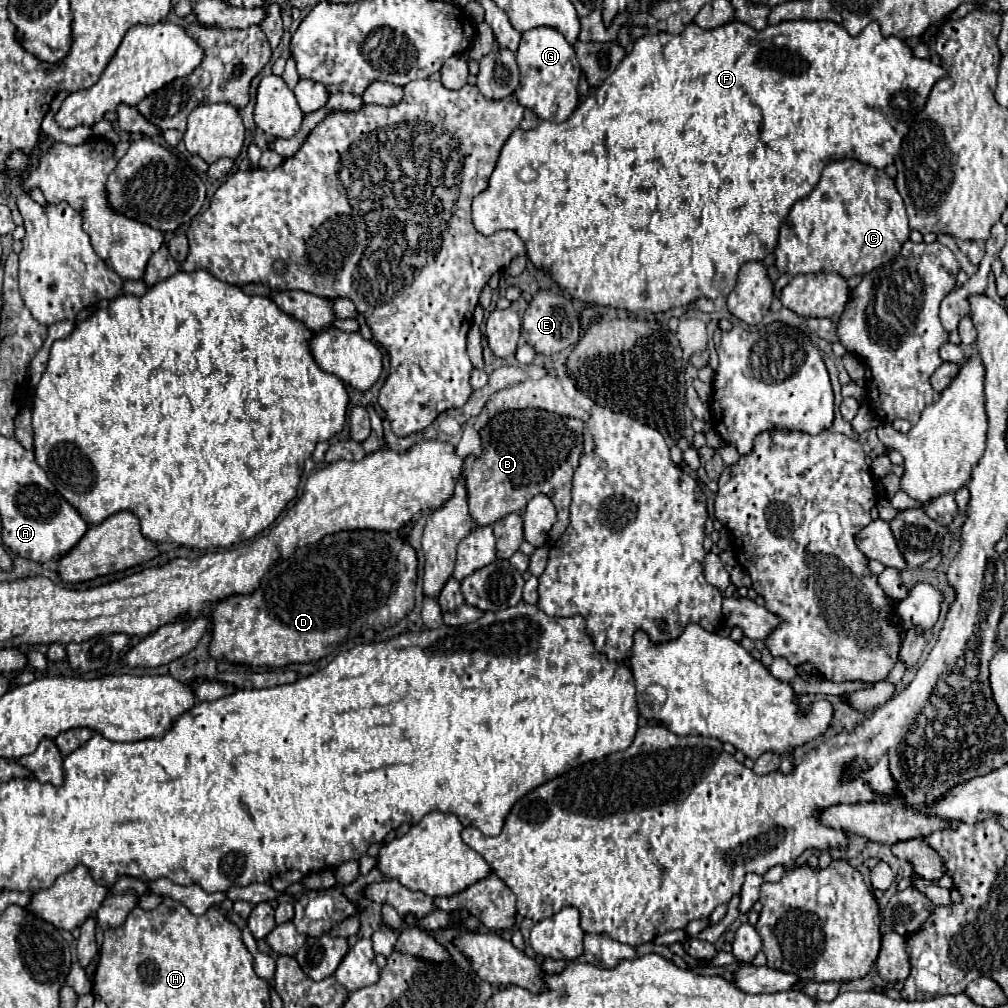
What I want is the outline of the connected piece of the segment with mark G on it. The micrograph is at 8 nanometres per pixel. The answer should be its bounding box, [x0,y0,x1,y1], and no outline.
[515,27,581,123]

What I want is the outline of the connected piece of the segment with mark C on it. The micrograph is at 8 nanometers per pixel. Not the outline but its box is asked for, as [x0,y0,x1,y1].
[775,159,907,279]

